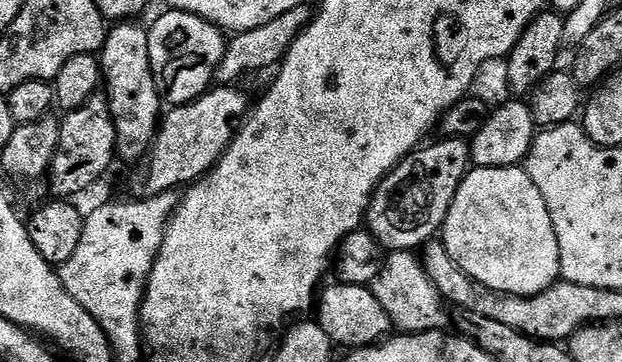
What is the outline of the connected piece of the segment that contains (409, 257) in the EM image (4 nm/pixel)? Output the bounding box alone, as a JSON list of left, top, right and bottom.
[372,251,450,334]

